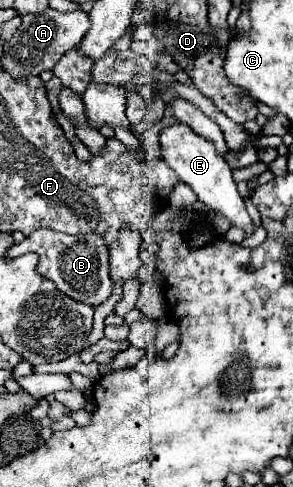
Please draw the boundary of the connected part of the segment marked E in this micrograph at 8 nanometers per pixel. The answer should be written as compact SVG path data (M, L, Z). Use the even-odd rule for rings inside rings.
M179 123L179 125L173 125L173 127L167 127L161 131L159 135L159 143L161 143L161 155L163 155L163 161L181 177L183 183L187 183L199 197L201 203L205 203L207 207L211 207L211 211L223 215L225 219L231 221L231 225L239 227L245 231L245 239L249 239L255 231L247 211L245 211L245 205L243 205L243 199L241 195L237 193L237 185L231 177L231 167L227 165L225 157L221 157L213 143L205 137L199 137L195 135L187 125Z

